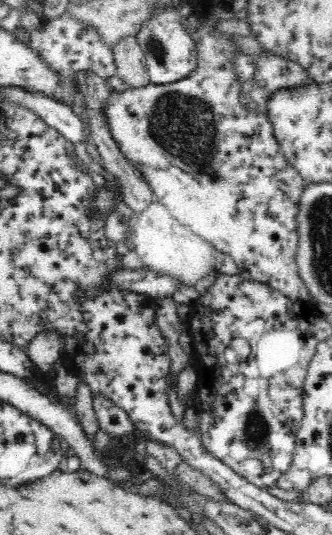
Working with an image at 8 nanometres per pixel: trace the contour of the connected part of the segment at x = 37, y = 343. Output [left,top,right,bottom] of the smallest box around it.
[26,334,61,375]

